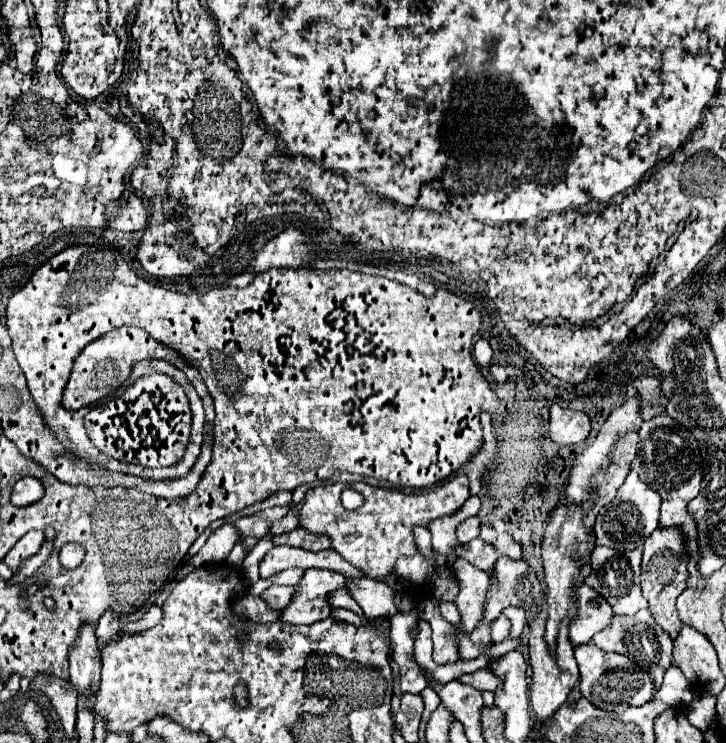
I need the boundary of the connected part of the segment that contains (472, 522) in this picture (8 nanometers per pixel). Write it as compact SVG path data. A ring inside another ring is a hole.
M472 516L468 520L464 520L460 524L460 528L456 528L456 538L460 540L460 544L468 544L472 538L476 538L480 532L480 520L478 516Z

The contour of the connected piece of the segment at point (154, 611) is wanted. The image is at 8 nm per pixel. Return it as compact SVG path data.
M150 606L150 610L146 610L140 620L130 622L122 631L132 634L132 632L138 632L138 630L140 630L140 632L142 632L142 630L148 630L148 628L152 628L152 626L156 626L156 624L160 622L160 616L162 616L162 610L160 610L158 606Z

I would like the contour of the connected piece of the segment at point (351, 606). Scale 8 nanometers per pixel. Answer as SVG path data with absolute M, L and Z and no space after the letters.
M340 589L336 592L333 592L328 598L328 602L334 608L348 608L348 610L352 610L352 612L356 612L360 618L364 618L366 622L368 622L368 618L364 616L364 612L362 612L362 608L358 606L358 602L352 598L346 589Z

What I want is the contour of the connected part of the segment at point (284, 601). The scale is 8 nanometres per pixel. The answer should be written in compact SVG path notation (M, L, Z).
M271 586L261 597L268 602L268 606L274 609L282 609L292 602L292 596L296 594L296 586Z

